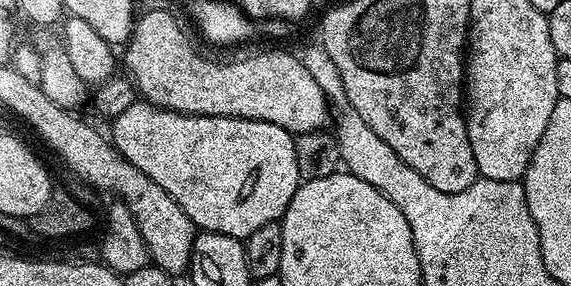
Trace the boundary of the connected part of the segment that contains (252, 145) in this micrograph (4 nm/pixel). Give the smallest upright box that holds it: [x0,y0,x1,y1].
[111,99,302,239]

